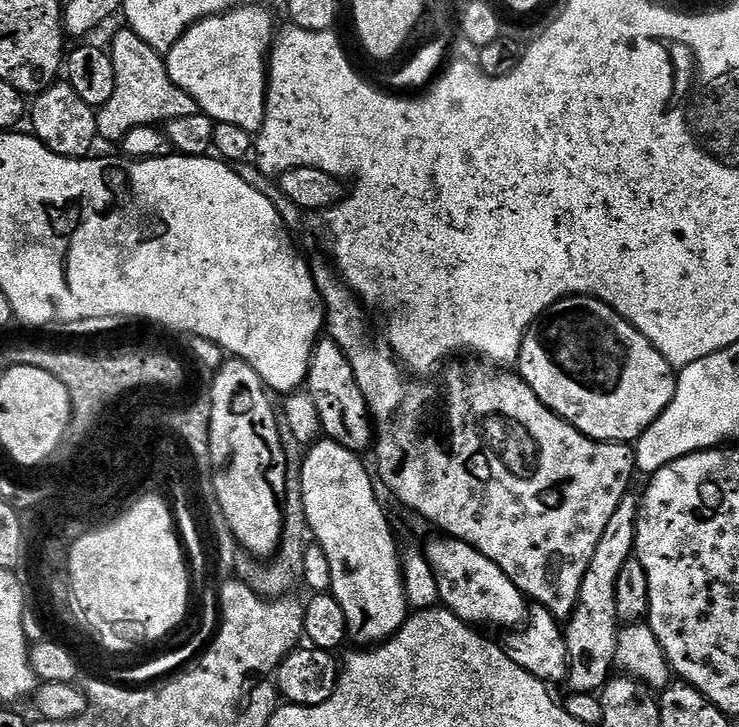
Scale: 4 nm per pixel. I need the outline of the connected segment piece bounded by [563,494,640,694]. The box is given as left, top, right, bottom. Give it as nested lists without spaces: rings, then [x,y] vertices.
[[[629,494],[622,498],[622,502],[618,502],[618,510],[614,510],[610,523],[594,550],[594,558],[590,558],[590,566],[582,578],[582,590],[578,594],[576,609],[568,617],[563,629],[564,641],[568,647],[566,688],[569,693],[599,693],[613,675],[621,629],[614,606],[614,586],[618,586],[618,574],[622,571],[622,566],[633,559],[639,513],[639,495]]]

